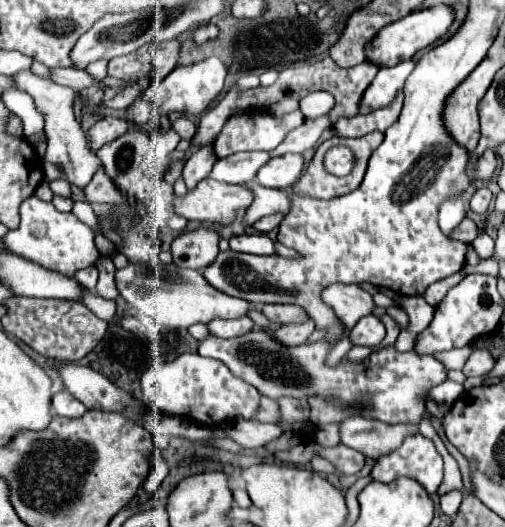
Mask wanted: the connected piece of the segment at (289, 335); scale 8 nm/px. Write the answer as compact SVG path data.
M307 319L303 323L283 325L277 331L273 331L273 335L281 337L281 341L285 341L285 345L301 345L311 337L313 331L315 331L315 321Z

